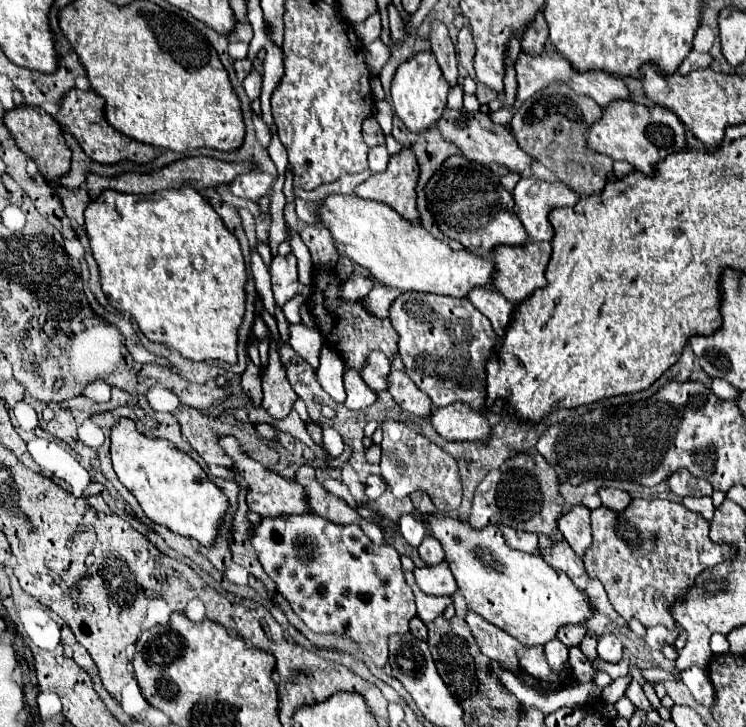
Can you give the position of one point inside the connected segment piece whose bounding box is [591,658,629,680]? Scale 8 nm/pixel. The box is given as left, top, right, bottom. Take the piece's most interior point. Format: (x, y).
(619, 669)

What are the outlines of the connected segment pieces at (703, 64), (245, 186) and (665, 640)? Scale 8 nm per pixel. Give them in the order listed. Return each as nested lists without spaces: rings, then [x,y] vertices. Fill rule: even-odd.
[[[691,52],[683,64],[679,66],[679,74],[689,74],[693,70],[699,70],[699,68],[707,68],[711,64],[711,56],[709,54],[697,54],[697,52]]]
[[[253,168],[253,170],[237,176],[229,184],[229,190],[235,196],[241,196],[241,198],[257,202],[257,198],[265,196],[271,190],[271,186],[273,186],[273,178],[269,174],[265,174],[263,170],[259,170],[259,168]]]
[[[655,626],[655,628],[647,628],[643,640],[653,650],[661,650],[665,644],[673,644],[677,640],[679,632],[681,632],[681,626],[675,626],[673,632],[669,632],[665,626]]]

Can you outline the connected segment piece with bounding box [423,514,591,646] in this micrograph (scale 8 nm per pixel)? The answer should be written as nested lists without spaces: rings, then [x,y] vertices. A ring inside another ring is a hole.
[[[439,514],[425,516],[423,522],[429,536],[441,542],[445,560],[451,566],[469,610],[509,632],[523,646],[545,644],[555,638],[561,626],[583,624],[589,616],[591,604],[587,596],[567,574],[551,568],[541,556],[509,548],[497,526],[477,530],[467,522]]]

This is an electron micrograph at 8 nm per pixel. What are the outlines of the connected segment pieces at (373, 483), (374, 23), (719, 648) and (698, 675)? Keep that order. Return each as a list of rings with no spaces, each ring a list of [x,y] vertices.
[[[371,474],[369,478],[367,478],[367,482],[365,482],[365,496],[369,498],[369,500],[377,500],[383,492],[385,492],[385,482],[379,478],[379,476],[375,476],[375,474]]]
[[[379,12],[371,14],[365,22],[357,24],[355,32],[359,34],[359,38],[363,40],[363,44],[371,44],[373,40],[379,38],[379,32],[381,32],[381,20],[379,20]]]
[[[713,634],[711,636],[711,650],[713,654],[727,654],[729,652],[729,642],[723,634]]]
[[[691,666],[687,670],[681,670],[679,674],[681,674],[681,682],[689,688],[693,698],[699,704],[703,704],[705,708],[713,708],[713,704],[715,704],[715,688],[711,684],[711,678],[709,678],[707,670]]]

